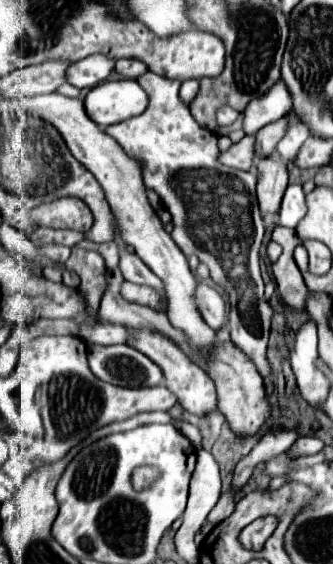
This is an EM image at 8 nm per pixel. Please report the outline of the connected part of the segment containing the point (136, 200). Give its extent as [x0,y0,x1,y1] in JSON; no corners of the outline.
[26,92,216,354]

